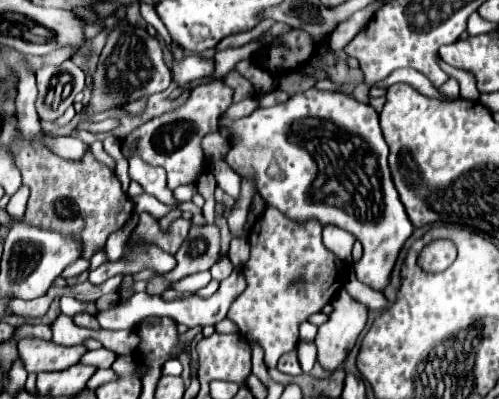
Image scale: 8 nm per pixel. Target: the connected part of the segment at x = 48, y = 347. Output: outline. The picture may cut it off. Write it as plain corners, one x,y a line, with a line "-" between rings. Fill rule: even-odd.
22,339
18,343
20,359
24,361
28,371
40,373
40,371
62,371
72,367
80,361
80,355
86,353
84,345
74,347
62,347
54,341
42,341
42,339

